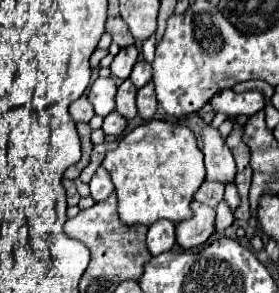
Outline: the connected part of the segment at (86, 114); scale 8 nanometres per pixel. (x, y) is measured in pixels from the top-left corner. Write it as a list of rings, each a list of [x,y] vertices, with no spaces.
[[[80,96],[76,102],[70,104],[70,116],[74,122],[90,122],[94,116],[94,108],[86,96]]]

